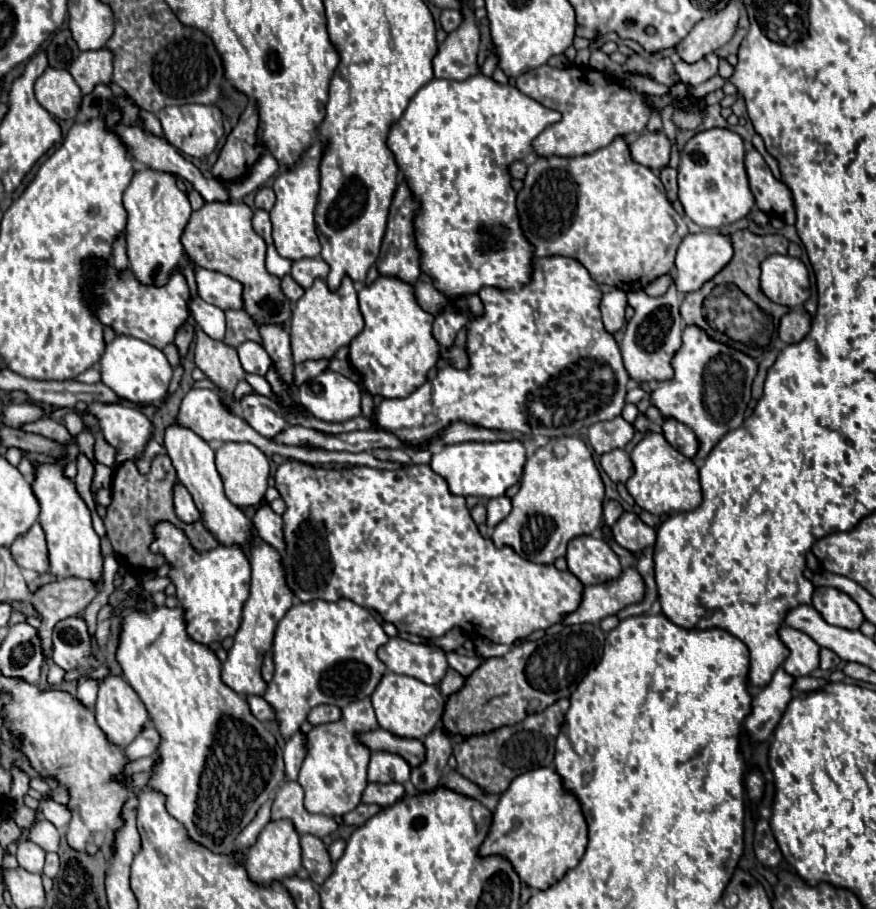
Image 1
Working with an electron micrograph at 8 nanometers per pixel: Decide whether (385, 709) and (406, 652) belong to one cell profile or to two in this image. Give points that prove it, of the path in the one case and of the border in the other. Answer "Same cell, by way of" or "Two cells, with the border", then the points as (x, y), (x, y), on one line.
Two cells, with the border (387, 671), (394, 672), (394, 674), (412, 676), (412, 678), (421, 680), (424, 684), (439, 687)

